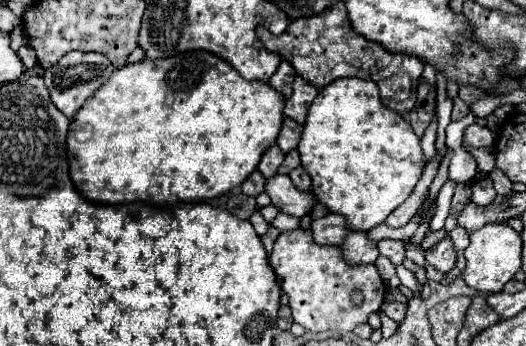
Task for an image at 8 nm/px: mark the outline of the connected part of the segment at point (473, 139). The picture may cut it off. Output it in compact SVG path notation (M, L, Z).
M477 123L469 125L465 129L465 133L463 133L463 145L467 145L467 147L473 147L473 149L477 149L477 147L491 147L493 143L495 143L493 133L487 127L481 127Z

